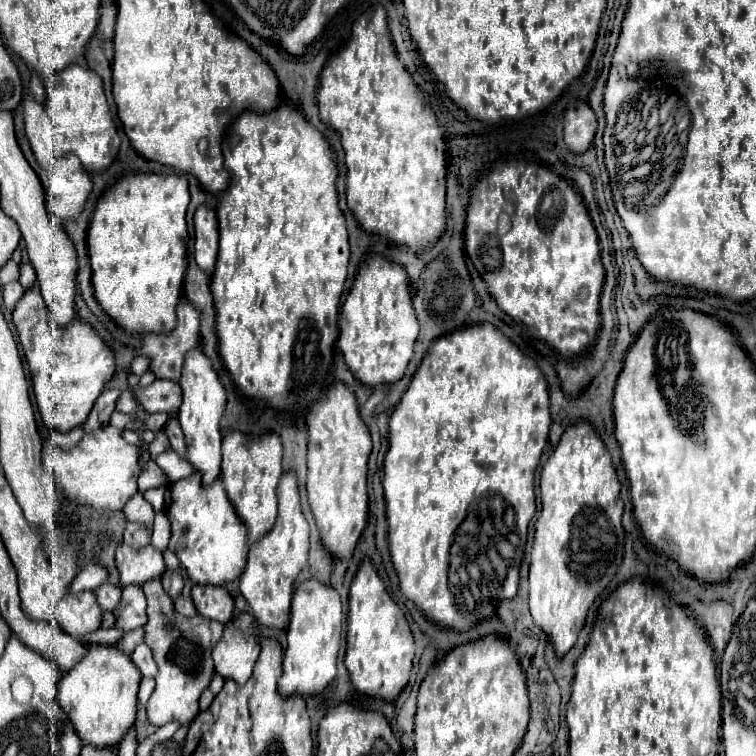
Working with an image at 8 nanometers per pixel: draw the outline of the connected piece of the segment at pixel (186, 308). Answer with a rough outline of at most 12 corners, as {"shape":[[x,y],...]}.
{"shape":[[180,302],[172,334],[148,334],[142,354],[156,378],[180,380],[200,342],[198,314]]}

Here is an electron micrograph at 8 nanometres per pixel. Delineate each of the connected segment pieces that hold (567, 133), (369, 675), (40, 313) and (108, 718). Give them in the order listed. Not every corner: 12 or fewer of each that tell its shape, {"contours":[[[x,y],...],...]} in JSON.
{"contours":[[[588,104],[564,114],[564,142],[574,154],[592,146],[596,114]],[[370,560],[350,586],[352,686],[394,702],[414,638]],[[38,288],[12,322],[44,422],[70,432],[114,374],[92,326],[52,326]],[[112,646],[62,674],[84,744],[112,750],[136,722],[140,670]]]}

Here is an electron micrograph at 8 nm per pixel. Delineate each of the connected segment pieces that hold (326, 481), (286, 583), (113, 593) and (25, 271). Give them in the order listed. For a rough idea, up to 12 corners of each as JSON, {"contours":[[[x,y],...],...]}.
{"contours":[[[332,384],[308,418],[306,490],[348,560],[368,522],[372,440]],[[296,478],[278,486],[276,524],[252,544],[240,592],[258,624],[288,628],[308,560]],[[108,580],[94,588],[102,610],[114,610],[120,602],[120,588]],[[30,264],[20,268],[20,284],[30,290],[36,284]]]}

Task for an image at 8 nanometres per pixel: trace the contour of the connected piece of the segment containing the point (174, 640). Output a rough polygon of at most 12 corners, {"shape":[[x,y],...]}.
{"shape":[[160,576],[144,642],[158,674],[154,726],[188,726],[214,676],[224,624],[174,610]]}

